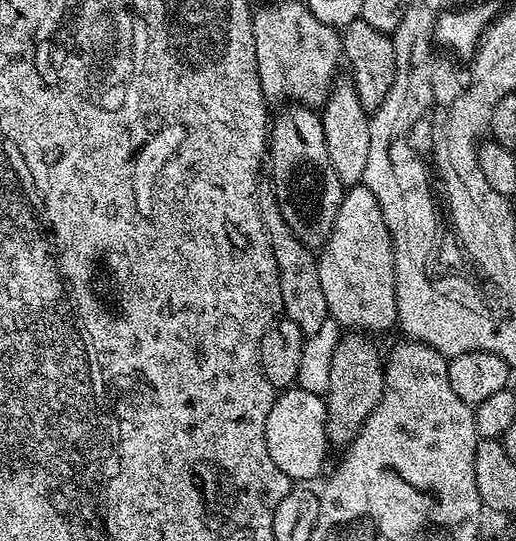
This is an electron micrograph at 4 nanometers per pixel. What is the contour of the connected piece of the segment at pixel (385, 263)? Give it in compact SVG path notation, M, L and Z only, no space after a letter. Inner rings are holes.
M361 183L349 186L343 192L340 211L336 211L336 223L332 223L332 235L317 254L320 271L320 287L324 287L324 299L328 303L328 314L338 321L346 331L369 331L378 335L381 329L395 328L400 311L396 307L394 286L394 238L388 231L384 211L372 195L370 188Z

